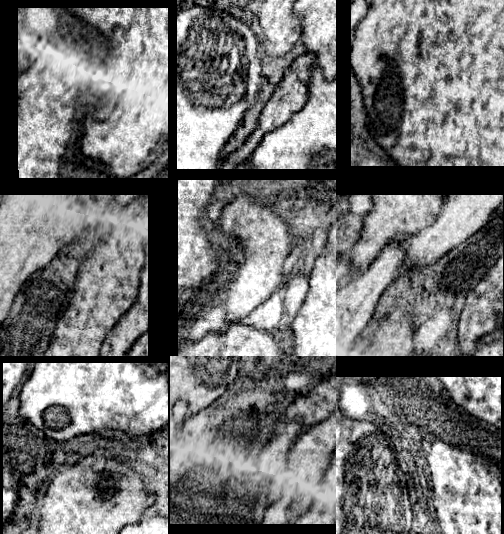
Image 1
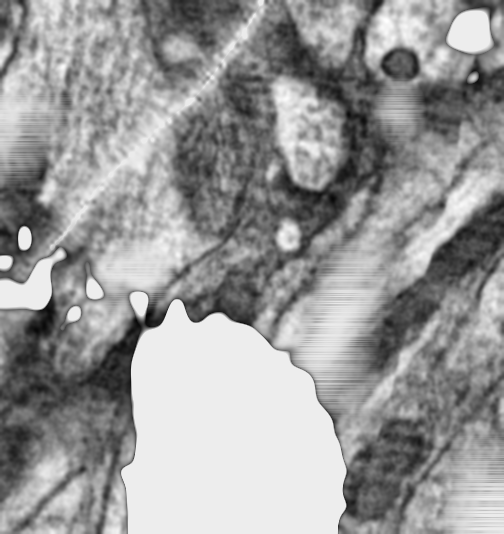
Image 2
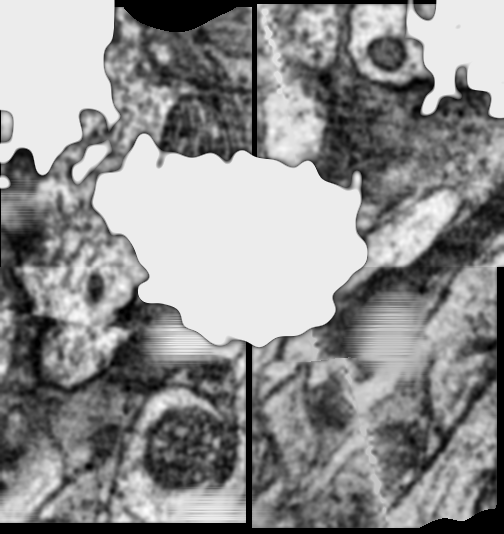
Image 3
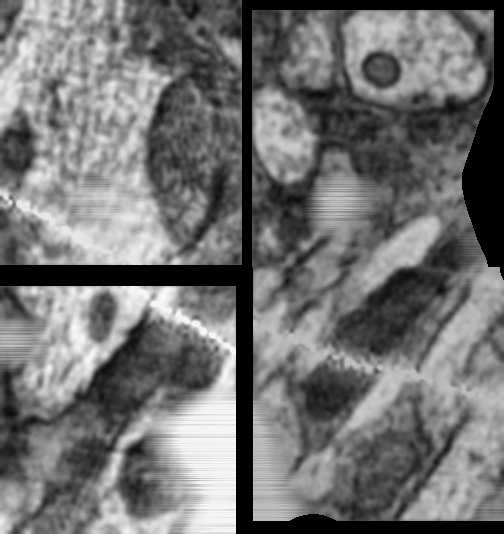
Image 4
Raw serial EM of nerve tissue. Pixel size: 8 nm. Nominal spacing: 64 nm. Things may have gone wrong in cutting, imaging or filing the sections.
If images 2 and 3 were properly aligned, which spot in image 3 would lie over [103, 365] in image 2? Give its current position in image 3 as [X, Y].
[112, 361]

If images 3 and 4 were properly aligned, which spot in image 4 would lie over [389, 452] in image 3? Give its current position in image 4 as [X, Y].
[395, 457]

